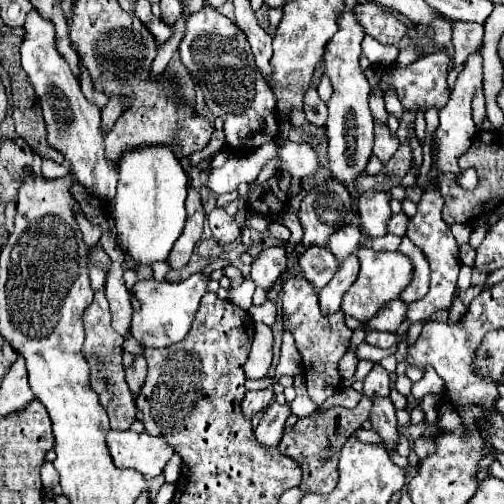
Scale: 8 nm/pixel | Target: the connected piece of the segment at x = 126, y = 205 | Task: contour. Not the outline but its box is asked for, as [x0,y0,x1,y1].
[113,145,187,265]

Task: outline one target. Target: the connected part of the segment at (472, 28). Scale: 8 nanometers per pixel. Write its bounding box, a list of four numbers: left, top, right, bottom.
[453,23,483,65]

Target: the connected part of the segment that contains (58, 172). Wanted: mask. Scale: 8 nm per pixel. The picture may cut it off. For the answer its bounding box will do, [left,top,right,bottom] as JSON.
[43,161,69,181]

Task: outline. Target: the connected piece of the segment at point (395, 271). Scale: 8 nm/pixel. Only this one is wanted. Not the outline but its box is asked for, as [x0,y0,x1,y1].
[341,249,411,321]

